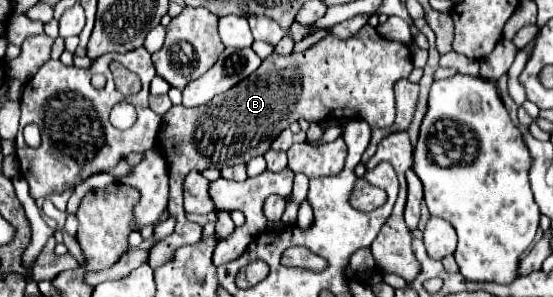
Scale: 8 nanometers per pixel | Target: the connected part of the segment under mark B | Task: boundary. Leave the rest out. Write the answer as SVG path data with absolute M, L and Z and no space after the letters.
M366 25L348 39L328 35L304 53L292 53L286 57L274 53L264 59L250 77L242 79L242 83L214 97L206 105L196 109L172 105L162 117L158 145L168 163L168 211L176 217L176 229L150 251L150 267L156 269L164 265L172 257L172 251L182 245L198 243L202 237L202 225L188 221L182 207L182 179L190 171L204 171L208 167L224 169L248 163L252 157L264 155L278 133L298 119L322 121L328 117L362 117L372 129L390 127L396 117L394 83L406 79L410 71L410 49L402 43L380 37L374 27Z

